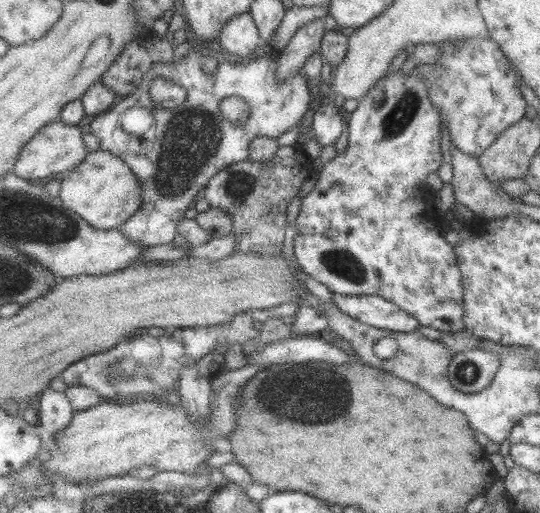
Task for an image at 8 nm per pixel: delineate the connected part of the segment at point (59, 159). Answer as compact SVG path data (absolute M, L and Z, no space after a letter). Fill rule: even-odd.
M55 121L40 129L40 133L22 150L20 159L16 162L16 175L21 178L32 180L32 178L44 178L50 180L56 174L74 171L80 166L84 159L89 156L89 149L84 143L86 131L71 126L63 121Z

